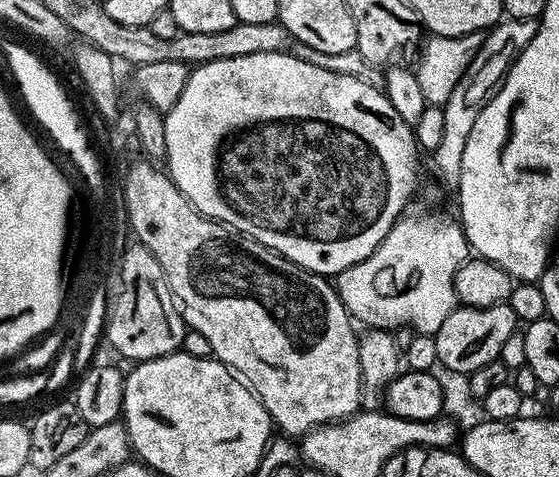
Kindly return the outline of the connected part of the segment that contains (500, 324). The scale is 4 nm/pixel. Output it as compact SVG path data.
M508 304L488 306L482 310L474 306L458 305L435 335L437 361L442 367L445 365L447 369L462 376L474 374L479 368L498 361L503 344L518 330L519 319Z

